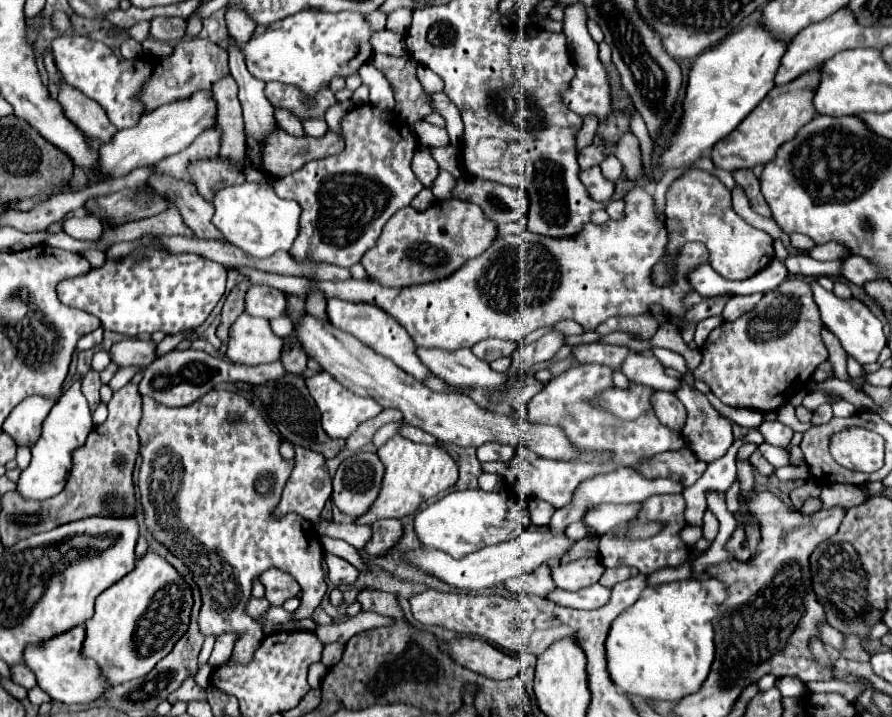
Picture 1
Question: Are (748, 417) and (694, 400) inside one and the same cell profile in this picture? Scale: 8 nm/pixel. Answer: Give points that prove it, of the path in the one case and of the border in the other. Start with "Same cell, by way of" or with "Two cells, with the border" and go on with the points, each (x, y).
Two cells, with the border (706, 395), (707, 399), (710, 401), (710, 403), (712, 403), (713, 407), (719, 413), (721, 413), (723, 417), (729, 419), (732, 423)

